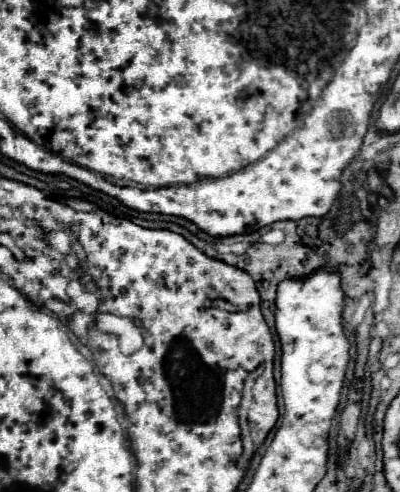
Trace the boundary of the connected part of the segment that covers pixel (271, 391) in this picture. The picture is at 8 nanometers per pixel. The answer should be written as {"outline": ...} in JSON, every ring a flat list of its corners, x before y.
{"outline":[[266,362,264,367,264,372,253,386,253,398,247,418,248,424,251,425,251,437,255,447,259,447,265,441,267,433,273,429,278,419,277,385,273,376,273,362]]}

